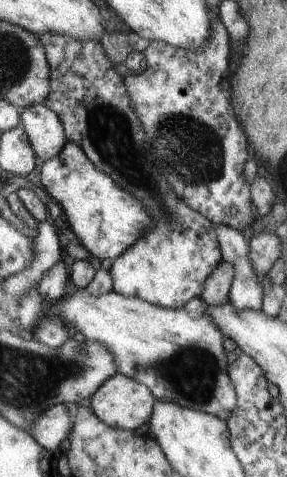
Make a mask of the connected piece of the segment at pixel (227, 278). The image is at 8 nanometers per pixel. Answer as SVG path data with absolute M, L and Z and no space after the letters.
M223 260L209 276L202 298L209 306L223 305L230 301L230 293L236 277L236 265Z

